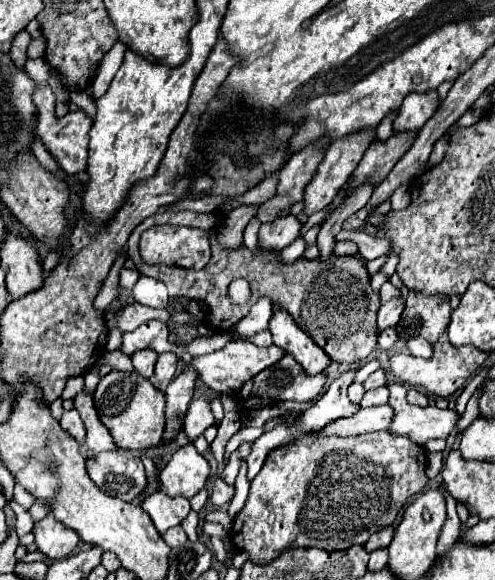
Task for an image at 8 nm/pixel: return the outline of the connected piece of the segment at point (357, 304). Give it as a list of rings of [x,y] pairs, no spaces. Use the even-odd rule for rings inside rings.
[[[158,211],[156,215],[144,219],[130,235],[126,243],[128,257],[132,259],[134,267],[140,271],[140,275],[154,277],[162,281],[168,289],[170,298],[186,297],[198,303],[206,305],[206,319],[204,323],[210,329],[232,329],[242,317],[246,317],[246,305],[234,305],[228,299],[228,285],[232,279],[244,277],[250,283],[252,289],[252,303],[256,303],[260,297],[268,297],[276,307],[290,313],[290,317],[296,321],[298,327],[302,327],[314,343],[318,343],[334,361],[338,363],[356,363],[366,359],[370,351],[376,345],[378,329],[376,329],[376,313],[378,313],[378,293],[370,289],[370,277],[368,271],[360,259],[356,257],[336,257],[332,255],[326,263],[314,259],[298,259],[296,263],[282,263],[276,253],[264,253],[262,255],[250,255],[246,247],[240,249],[224,249],[216,243],[216,227],[210,229],[210,215],[194,213],[194,211]],[[154,225],[188,225],[198,227],[210,233],[210,249],[212,257],[208,265],[200,271],[190,271],[182,267],[166,267],[166,265],[146,265],[138,255],[138,239],[142,231],[154,227]]]

